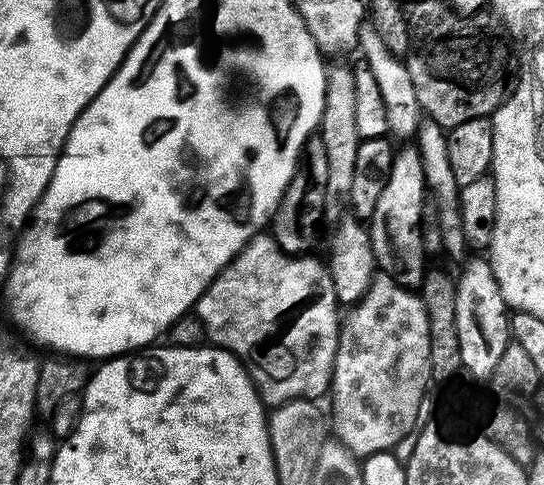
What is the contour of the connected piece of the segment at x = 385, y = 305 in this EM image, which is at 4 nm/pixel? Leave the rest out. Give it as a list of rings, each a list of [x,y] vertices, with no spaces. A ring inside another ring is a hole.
[[[377,274],[370,282],[370,286],[366,290],[366,294],[359,300],[357,304],[351,305],[352,312],[343,317],[340,325],[340,337],[338,338],[338,350],[334,358],[334,366],[332,367],[332,383],[330,385],[330,397],[332,396],[332,424],[330,420],[330,428],[334,431],[335,439],[346,450],[352,452],[357,458],[365,458],[379,452],[392,452],[408,434],[417,427],[419,418],[419,407],[422,406],[424,396],[429,395],[430,389],[428,384],[432,380],[432,371],[430,370],[430,326],[428,325],[428,315],[424,309],[424,304],[420,301],[419,295],[415,291],[406,289],[393,276],[387,274]]]

